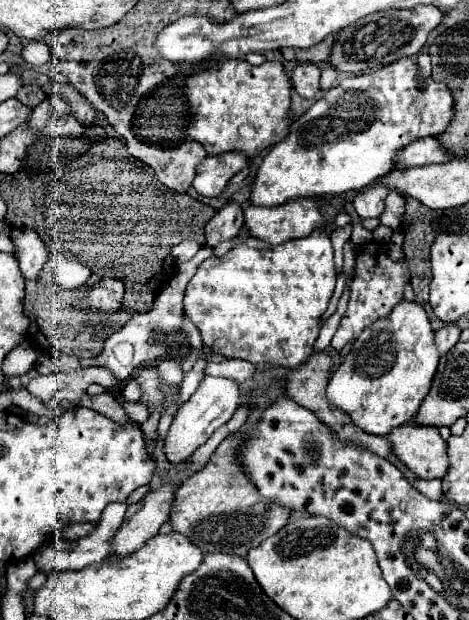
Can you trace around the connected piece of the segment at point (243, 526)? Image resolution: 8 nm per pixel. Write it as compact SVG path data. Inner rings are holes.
M242 432L230 434L216 448L206 468L202 468L198 474L192 474L186 482L180 484L176 500L172 504L170 524L174 532L190 538L190 542L200 546L204 554L224 552L244 558L250 548L274 536L290 516L290 512L284 512L284 508L272 508L270 504L264 504L264 500L256 496L256 488L244 482L244 476L236 476L234 450L240 438Z

